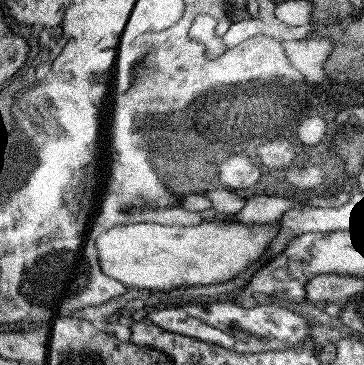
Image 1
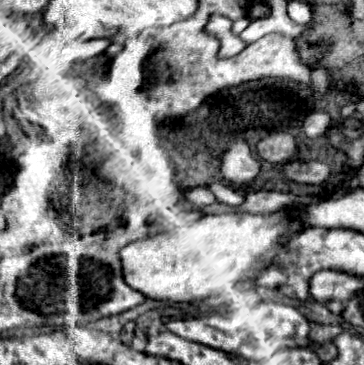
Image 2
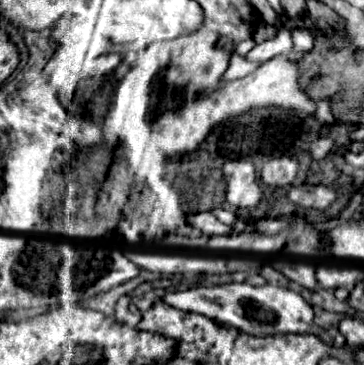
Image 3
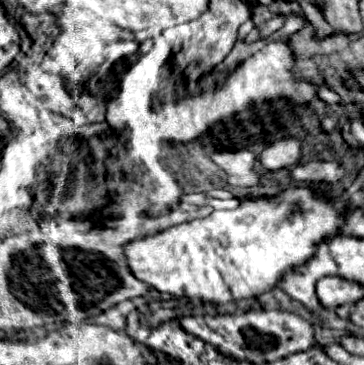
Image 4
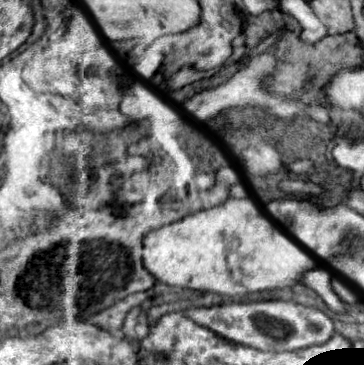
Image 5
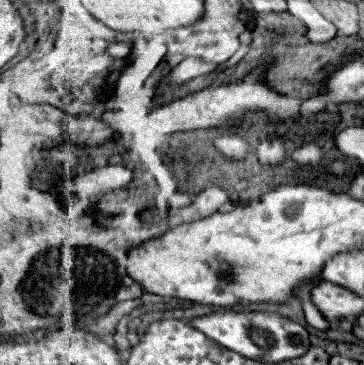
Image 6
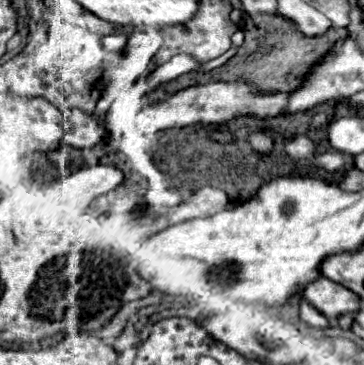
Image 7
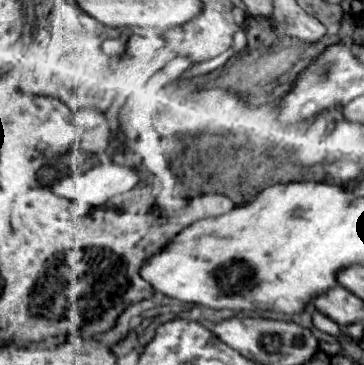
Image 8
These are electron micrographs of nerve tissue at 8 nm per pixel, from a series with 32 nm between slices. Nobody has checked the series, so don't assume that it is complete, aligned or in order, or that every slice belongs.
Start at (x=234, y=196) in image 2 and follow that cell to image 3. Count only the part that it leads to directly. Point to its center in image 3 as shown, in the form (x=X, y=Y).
(x=225, y=216)

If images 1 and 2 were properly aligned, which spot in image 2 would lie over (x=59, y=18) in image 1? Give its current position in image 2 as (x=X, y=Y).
(x=39, y=8)

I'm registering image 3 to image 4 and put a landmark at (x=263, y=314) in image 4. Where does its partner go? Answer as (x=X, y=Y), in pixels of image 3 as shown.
(x=262, y=289)

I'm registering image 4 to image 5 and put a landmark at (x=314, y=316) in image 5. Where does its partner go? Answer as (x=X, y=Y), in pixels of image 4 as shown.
(x=296, y=324)

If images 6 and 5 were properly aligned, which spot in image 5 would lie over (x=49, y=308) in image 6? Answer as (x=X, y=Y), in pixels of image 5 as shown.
(x=50, y=304)

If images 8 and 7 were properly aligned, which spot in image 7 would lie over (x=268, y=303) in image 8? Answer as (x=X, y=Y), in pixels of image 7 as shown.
(x=253, y=299)

